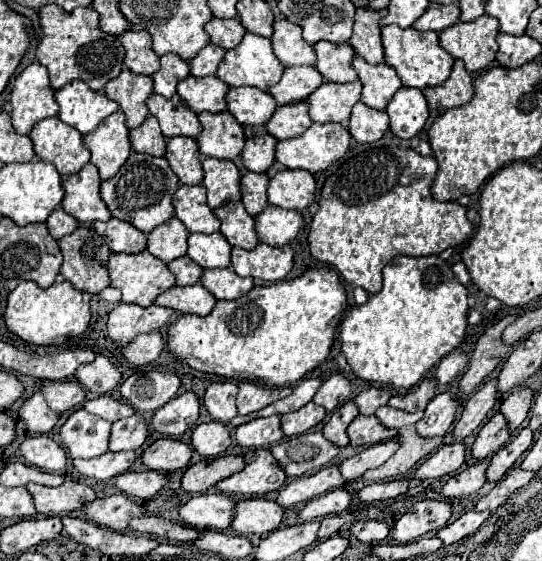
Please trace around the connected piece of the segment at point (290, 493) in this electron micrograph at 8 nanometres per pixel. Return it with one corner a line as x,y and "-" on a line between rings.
337,464
325,466
319,472
315,472
313,476
303,476
303,478
295,478
291,480
287,486
283,486
277,494
277,502
283,508
301,504
301,502
309,502
321,494
325,494
327,490
345,486
345,480
339,472

